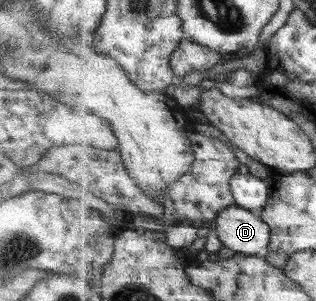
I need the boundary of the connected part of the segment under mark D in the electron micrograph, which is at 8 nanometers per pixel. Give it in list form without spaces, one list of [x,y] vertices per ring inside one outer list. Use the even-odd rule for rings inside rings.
[[[231,205],[220,211],[213,228],[225,247],[235,253],[261,257],[268,251],[271,229],[257,212]]]

